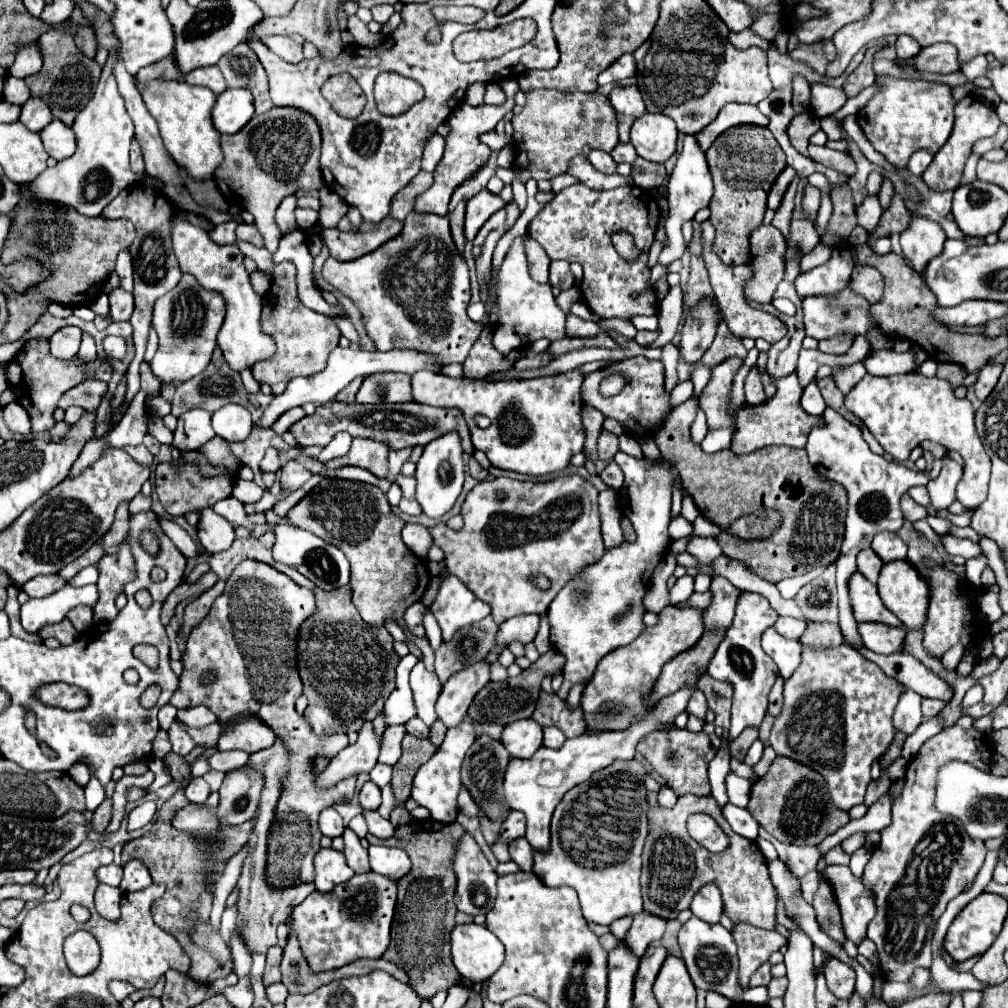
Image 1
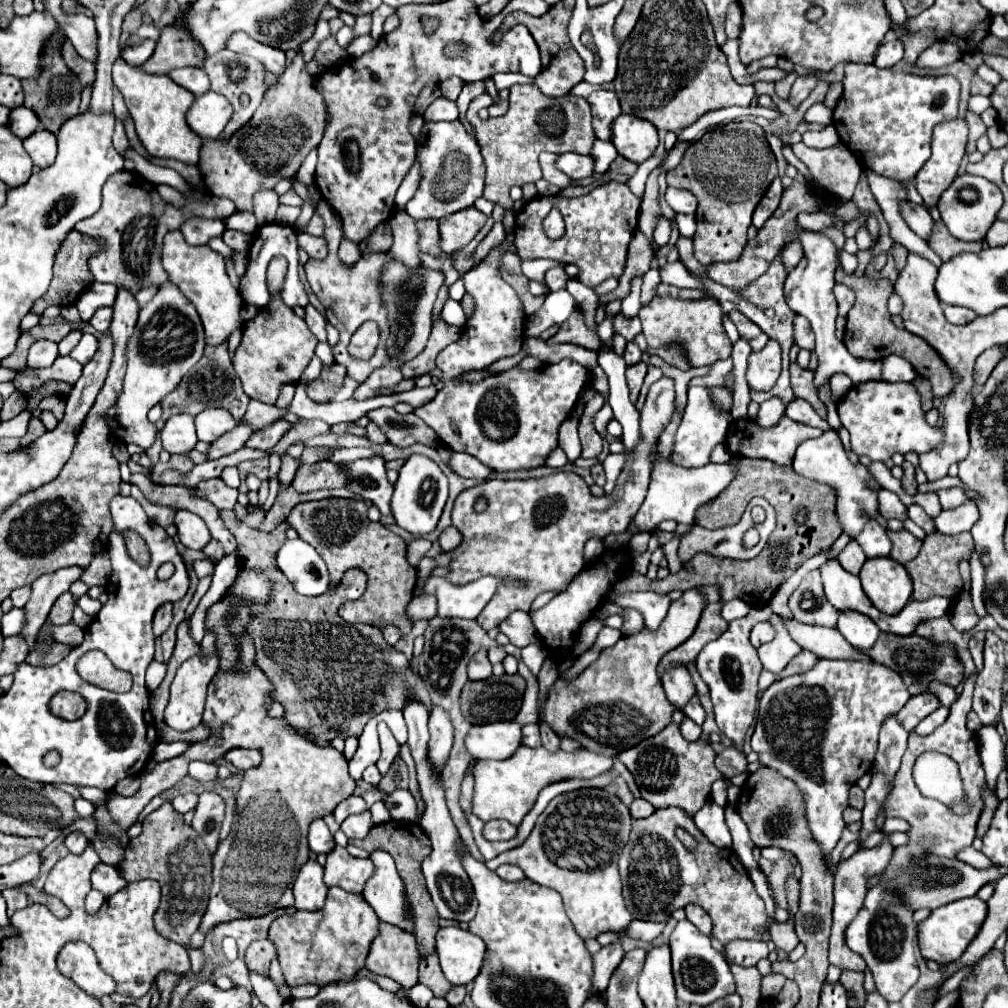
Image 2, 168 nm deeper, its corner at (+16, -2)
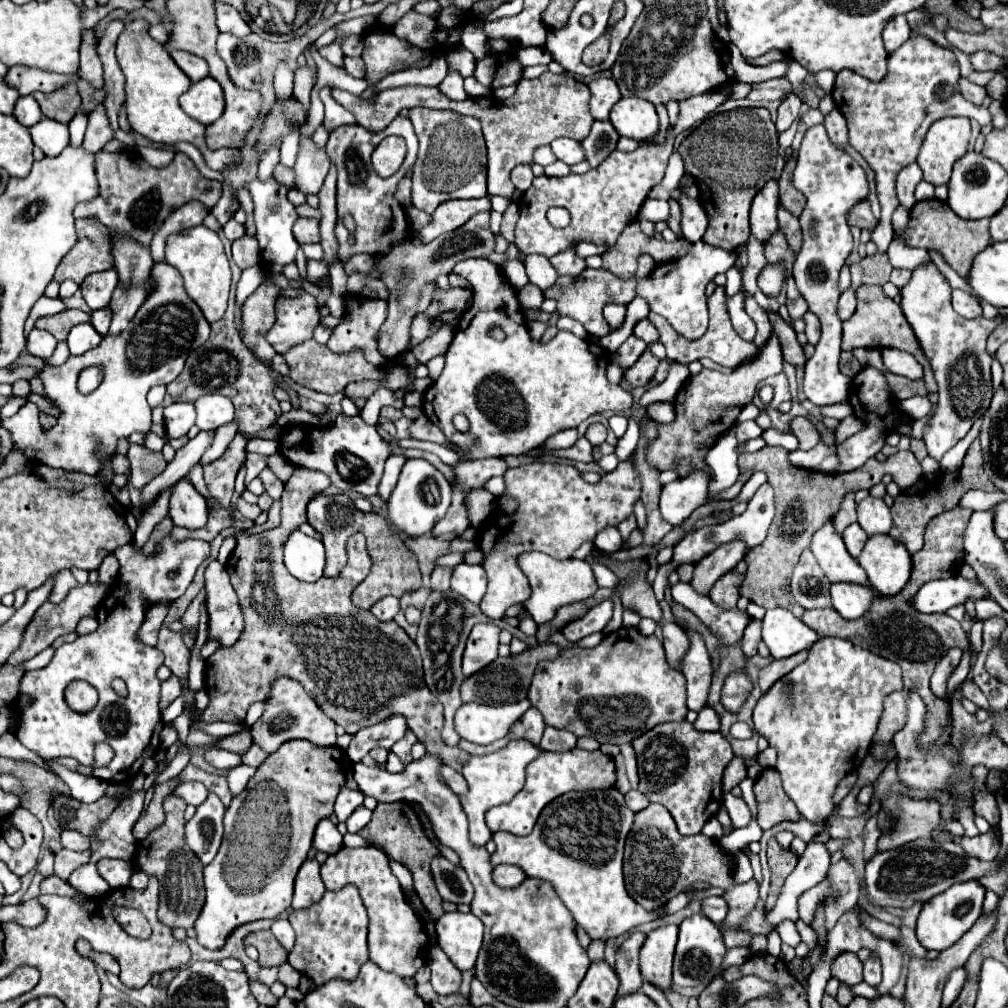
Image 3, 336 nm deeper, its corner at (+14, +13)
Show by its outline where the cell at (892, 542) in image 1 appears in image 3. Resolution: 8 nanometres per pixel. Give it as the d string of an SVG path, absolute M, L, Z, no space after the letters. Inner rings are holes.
M866 496L858 504L858 524L864 528L868 536L874 534L888 534L892 528L890 508L884 504L882 498Z

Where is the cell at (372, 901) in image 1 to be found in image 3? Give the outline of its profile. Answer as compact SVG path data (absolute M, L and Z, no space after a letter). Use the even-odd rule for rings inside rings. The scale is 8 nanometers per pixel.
M346 886L338 892L326 892L318 904L292 912L288 920L296 930L296 946L290 952L288 962L316 986L334 978L350 982L358 976L360 966L368 962L368 914L356 888Z

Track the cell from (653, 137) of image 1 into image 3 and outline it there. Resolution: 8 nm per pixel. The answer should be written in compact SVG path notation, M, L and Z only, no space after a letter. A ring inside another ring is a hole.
M628 96L620 98L610 112L610 122L618 130L620 136L628 136L634 140L648 140L658 132L658 116L650 102Z

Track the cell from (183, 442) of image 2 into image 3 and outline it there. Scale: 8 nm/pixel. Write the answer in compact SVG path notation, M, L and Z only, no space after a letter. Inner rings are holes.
M170 404L164 408L164 426L168 438L186 436L186 432L194 426L196 410L194 404Z

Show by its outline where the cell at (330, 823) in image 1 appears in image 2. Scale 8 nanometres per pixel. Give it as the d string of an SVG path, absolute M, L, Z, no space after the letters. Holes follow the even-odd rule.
M322 819L312 821L310 831L308 831L308 843L310 843L310 849L314 853L328 853L336 845L334 837L332 837L332 833L328 829L328 825Z

